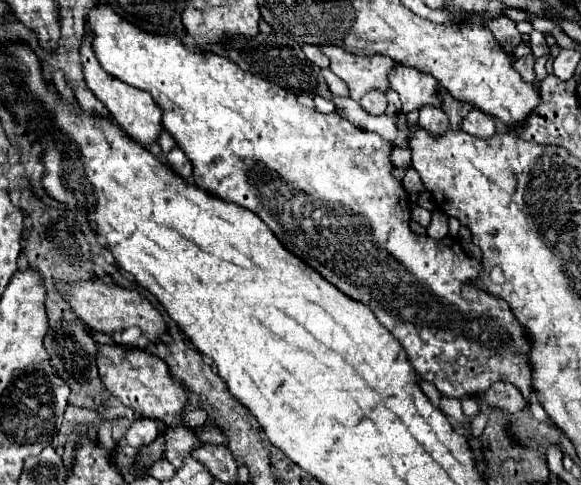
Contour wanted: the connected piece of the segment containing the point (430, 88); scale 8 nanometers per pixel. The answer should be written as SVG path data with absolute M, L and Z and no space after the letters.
M394 64L394 70L390 70L390 86L400 94L404 114L426 104L442 104L438 82L434 82L428 74L422 74L422 70L414 70L414 66Z

